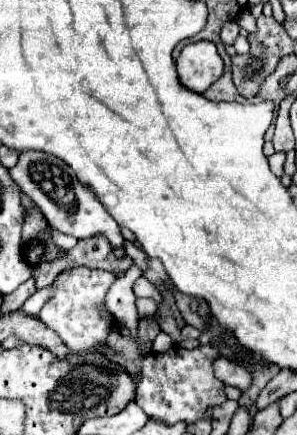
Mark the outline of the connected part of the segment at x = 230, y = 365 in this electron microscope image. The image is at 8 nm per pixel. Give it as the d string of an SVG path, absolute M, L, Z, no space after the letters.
M218 357L214 361L214 373L224 385L238 387L240 391L248 391L252 385L252 375L244 365L238 365L236 361L226 361L226 357Z

